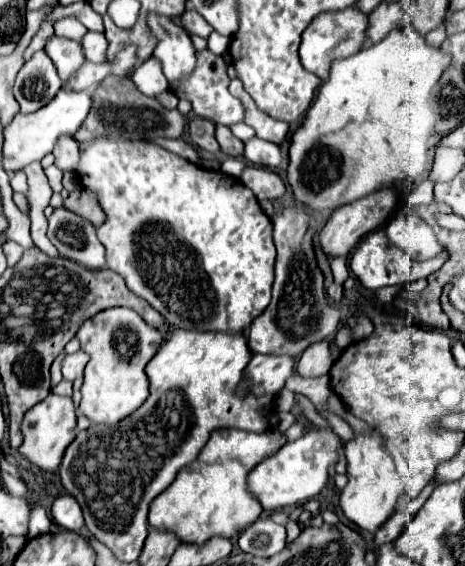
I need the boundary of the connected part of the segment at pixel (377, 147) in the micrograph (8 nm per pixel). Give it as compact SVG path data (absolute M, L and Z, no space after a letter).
M409 27L395 29L377 45L363 47L347 59L333 61L329 79L319 87L303 125L291 139L287 181L295 197L309 209L329 213L383 185L417 183L425 179L431 167L431 145L437 139L429 97L449 65L449 53L441 51L441 47L431 47L423 35Z

